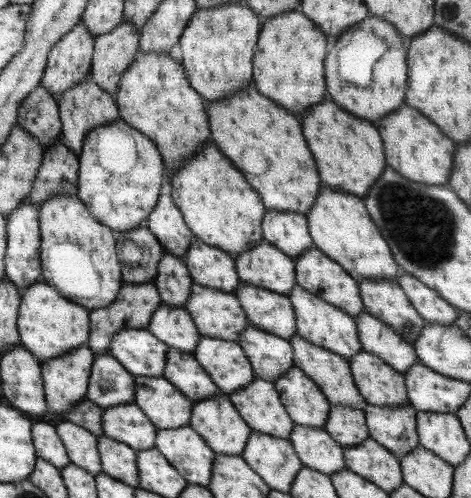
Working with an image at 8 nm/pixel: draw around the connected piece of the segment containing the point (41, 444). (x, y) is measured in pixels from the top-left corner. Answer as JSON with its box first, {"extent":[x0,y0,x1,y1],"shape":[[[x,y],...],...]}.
{"extent":[30,421,70,470],"shape":[[[41,421],[31,424],[30,436],[37,458],[54,465],[58,470],[70,463],[64,445],[51,424]]]}

